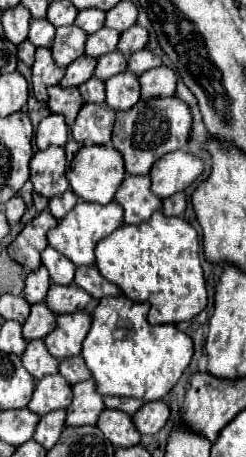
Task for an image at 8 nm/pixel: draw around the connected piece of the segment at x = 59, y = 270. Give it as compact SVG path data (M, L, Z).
M47 247L43 253L41 253L41 261L43 265L47 267L49 271L49 277L53 283L57 285L71 285L73 283L73 277L75 277L75 265L63 257L61 253L57 253L55 249Z

